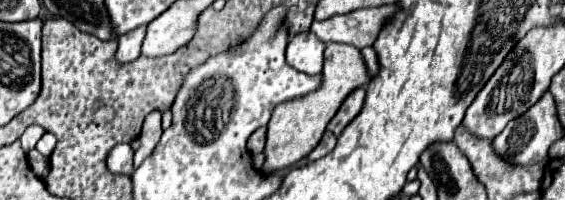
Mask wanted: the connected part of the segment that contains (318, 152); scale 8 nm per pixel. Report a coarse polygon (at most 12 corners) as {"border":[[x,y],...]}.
{"border":[[325,131],[319,145],[307,155],[309,161],[333,151],[337,137]]}

